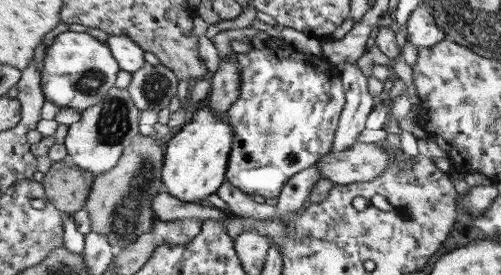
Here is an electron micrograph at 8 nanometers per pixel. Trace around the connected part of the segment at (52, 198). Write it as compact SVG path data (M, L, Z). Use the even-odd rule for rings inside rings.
M70 156L52 163L49 172L44 173L42 184L46 188L46 194L50 202L63 214L74 214L79 210L86 209L86 203L92 193L92 187L96 181L96 176L89 170L81 168Z

